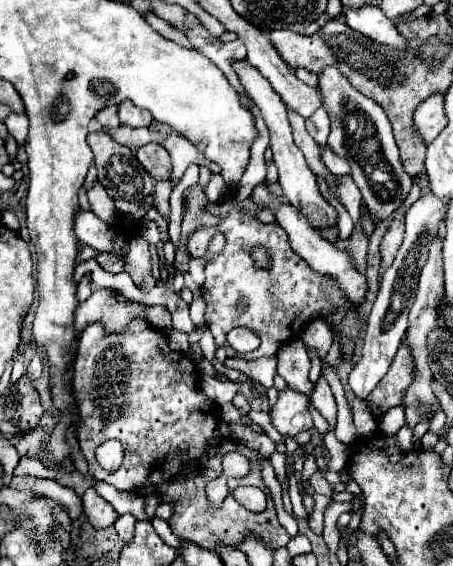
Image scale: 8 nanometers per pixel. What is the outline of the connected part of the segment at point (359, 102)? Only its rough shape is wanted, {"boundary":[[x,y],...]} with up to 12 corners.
{"boundary":[[338,68],[318,80],[328,146],[350,162],[370,214],[412,188],[388,116]]}

